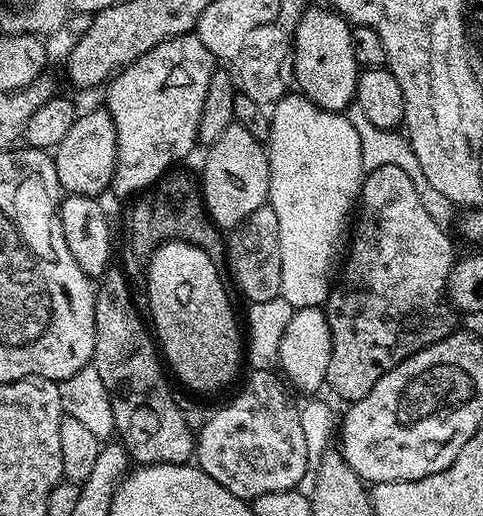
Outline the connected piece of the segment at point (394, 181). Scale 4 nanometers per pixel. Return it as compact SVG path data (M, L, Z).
M387 165L366 173L361 184L355 230L358 234L352 235L339 281L329 291L323 307L333 339L326 383L345 404L363 400L363 396L367 396L367 392L371 392L391 368L403 364L403 360L418 354L433 341L438 342L454 333L459 319L457 310L446 298L449 273L455 263L452 237L431 220L418 199L411 177L403 169Z

